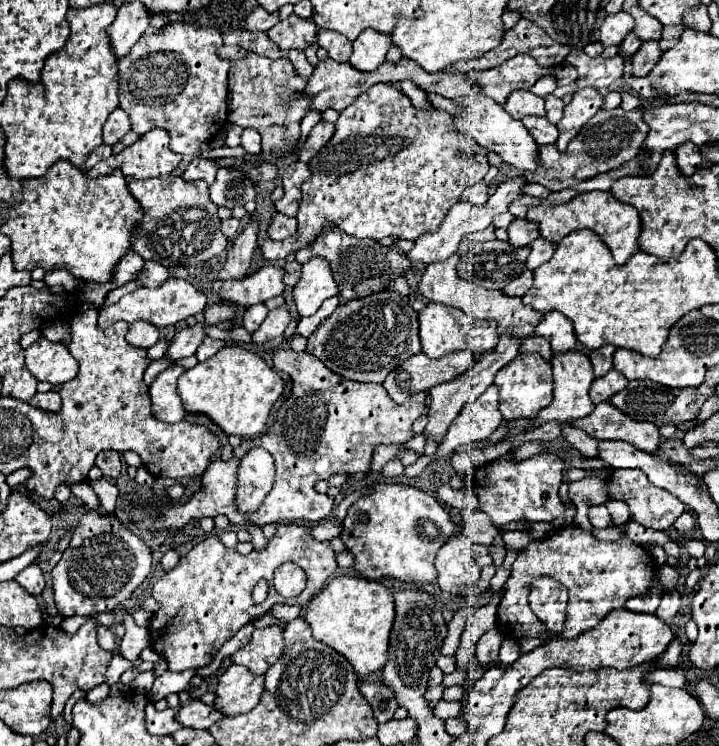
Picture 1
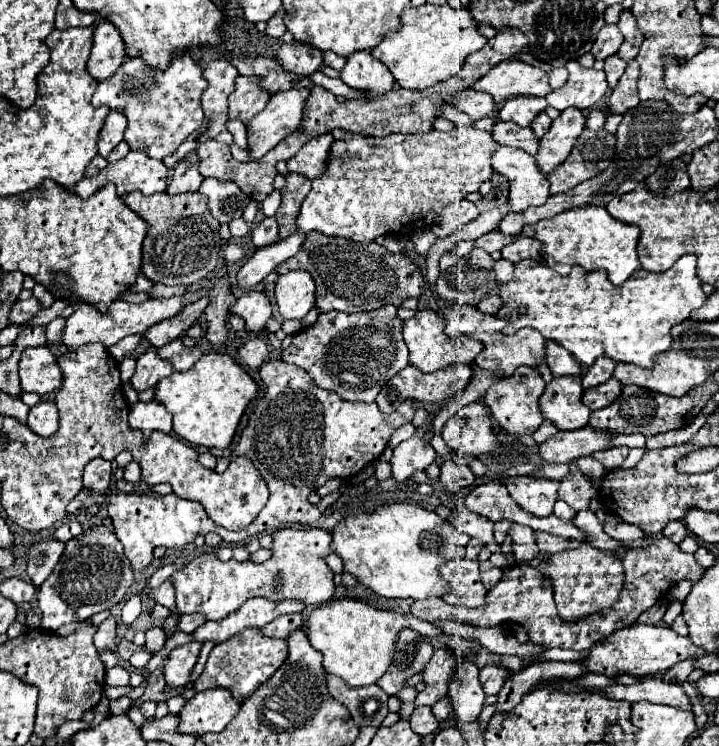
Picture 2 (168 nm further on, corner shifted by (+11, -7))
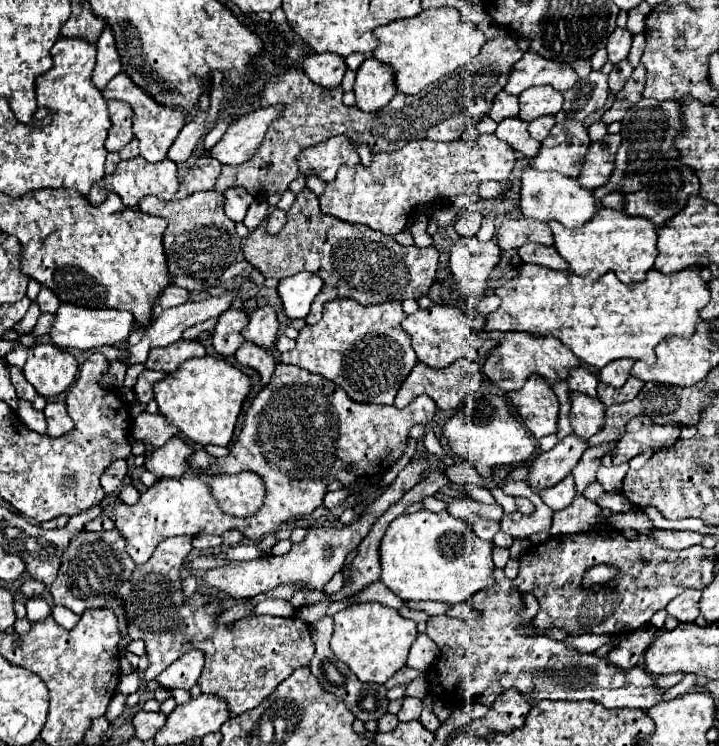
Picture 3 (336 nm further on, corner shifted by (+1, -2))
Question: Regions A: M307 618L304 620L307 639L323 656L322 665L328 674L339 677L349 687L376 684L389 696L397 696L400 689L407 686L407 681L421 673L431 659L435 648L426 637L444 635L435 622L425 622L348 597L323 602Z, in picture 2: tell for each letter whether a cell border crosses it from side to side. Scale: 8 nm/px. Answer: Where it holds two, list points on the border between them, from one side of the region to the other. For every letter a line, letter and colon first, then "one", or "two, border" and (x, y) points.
A: two, border (425, 637), (414, 628), (405, 626), (396, 635), (390, 654), (390, 663), (375, 683)

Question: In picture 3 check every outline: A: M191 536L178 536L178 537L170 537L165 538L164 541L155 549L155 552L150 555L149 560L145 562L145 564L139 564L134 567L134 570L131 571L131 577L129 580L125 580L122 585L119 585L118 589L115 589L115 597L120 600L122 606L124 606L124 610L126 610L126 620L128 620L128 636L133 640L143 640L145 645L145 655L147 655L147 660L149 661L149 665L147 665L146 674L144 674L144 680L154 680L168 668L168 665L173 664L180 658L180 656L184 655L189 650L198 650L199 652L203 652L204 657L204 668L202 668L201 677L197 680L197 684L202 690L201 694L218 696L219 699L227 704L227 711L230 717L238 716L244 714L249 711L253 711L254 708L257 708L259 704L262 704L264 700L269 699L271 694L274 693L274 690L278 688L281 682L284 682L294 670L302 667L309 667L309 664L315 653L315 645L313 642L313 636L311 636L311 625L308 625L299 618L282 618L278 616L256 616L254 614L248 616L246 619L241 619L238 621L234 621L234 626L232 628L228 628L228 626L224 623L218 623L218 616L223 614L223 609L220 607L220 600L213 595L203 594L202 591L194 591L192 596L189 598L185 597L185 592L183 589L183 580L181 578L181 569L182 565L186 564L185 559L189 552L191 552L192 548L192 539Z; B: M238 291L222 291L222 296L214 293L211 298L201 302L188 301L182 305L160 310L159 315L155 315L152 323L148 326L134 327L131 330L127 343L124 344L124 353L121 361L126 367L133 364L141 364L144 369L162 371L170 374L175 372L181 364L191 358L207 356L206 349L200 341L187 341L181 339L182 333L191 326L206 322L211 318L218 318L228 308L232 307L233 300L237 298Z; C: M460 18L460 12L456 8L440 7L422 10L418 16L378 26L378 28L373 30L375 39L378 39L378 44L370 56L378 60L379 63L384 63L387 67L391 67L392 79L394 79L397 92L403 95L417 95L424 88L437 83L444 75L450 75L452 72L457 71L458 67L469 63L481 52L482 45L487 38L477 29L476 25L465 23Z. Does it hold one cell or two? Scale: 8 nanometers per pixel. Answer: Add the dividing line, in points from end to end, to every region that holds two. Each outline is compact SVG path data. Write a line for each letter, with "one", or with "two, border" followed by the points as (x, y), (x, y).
A: one
B: two, border (181, 339), (163, 347), (154, 347), (148, 353), (143, 365)
C: one

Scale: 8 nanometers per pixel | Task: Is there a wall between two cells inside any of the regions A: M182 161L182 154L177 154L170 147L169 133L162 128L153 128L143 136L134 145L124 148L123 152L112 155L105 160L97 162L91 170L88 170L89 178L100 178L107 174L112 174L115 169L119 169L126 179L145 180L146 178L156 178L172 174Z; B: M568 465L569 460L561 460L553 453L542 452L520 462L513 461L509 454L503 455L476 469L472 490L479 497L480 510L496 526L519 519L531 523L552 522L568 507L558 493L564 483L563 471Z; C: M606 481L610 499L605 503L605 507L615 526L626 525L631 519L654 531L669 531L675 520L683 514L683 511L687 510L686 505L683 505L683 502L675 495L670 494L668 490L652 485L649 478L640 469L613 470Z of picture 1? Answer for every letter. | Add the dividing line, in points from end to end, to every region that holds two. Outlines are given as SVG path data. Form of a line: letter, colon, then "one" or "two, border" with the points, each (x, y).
A: one
B: one
C: two, border (610, 499), (622, 501), (627, 506), (630, 518)

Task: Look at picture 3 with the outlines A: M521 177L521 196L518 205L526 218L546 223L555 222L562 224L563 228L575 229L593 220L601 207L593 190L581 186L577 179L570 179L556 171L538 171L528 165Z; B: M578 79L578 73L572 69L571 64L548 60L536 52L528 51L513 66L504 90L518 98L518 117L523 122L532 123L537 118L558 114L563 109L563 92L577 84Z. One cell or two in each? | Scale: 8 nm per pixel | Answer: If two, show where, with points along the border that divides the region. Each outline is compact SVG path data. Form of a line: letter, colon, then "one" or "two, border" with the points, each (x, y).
A: one
B: two, border (562, 92), (546, 83), (530, 85), (516, 96)

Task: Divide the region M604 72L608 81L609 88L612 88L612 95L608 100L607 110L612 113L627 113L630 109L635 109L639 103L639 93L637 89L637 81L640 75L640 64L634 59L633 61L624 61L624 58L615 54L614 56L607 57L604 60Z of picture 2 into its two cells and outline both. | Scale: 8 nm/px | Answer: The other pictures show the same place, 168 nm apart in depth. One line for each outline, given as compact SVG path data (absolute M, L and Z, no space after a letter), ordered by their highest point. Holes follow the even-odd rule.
M617 54L607 57L604 60L603 70L606 73L609 88L616 87L616 84L618 84L618 80L622 77L626 67L627 61L624 61L624 58L619 57Z
M634 59L627 62L626 70L618 80L618 84L612 88L606 111L623 114L630 109L635 109L641 103L637 89L639 75L640 64L638 61Z

